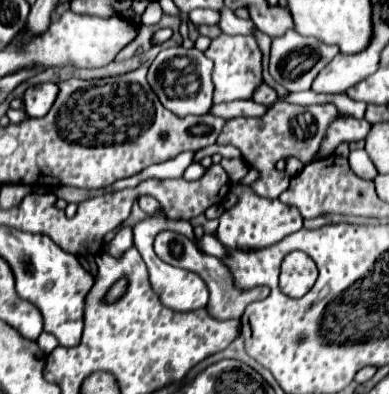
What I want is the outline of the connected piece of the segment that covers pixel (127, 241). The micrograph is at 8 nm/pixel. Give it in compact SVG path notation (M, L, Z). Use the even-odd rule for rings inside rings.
M123 226L123 228L117 232L117 236L105 246L107 254L111 254L111 256L115 256L115 258L121 258L129 248L133 248L133 232L131 232L129 226Z

